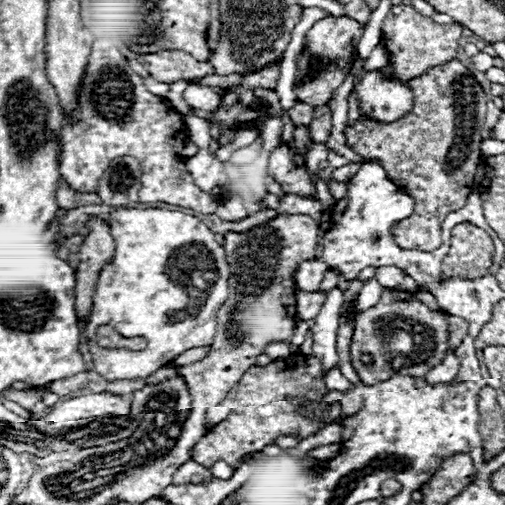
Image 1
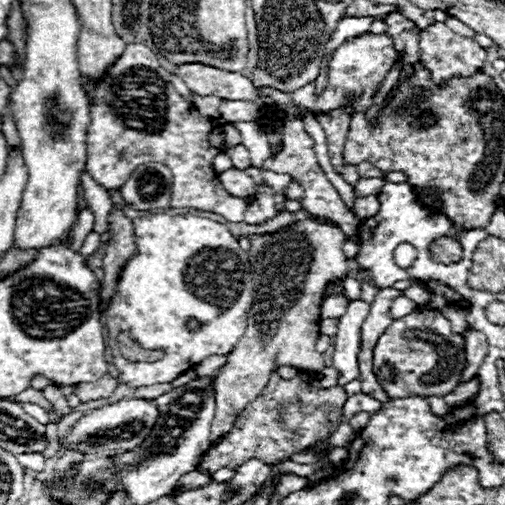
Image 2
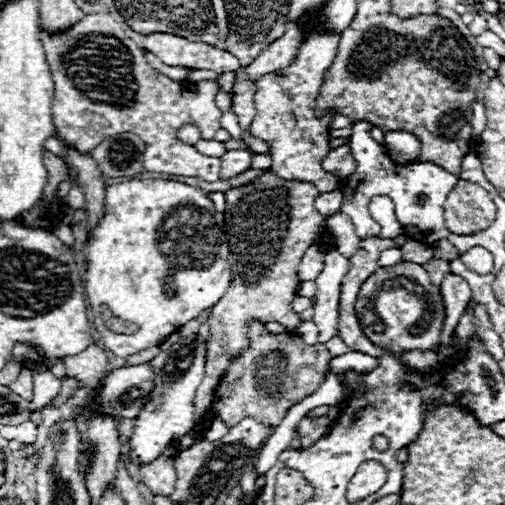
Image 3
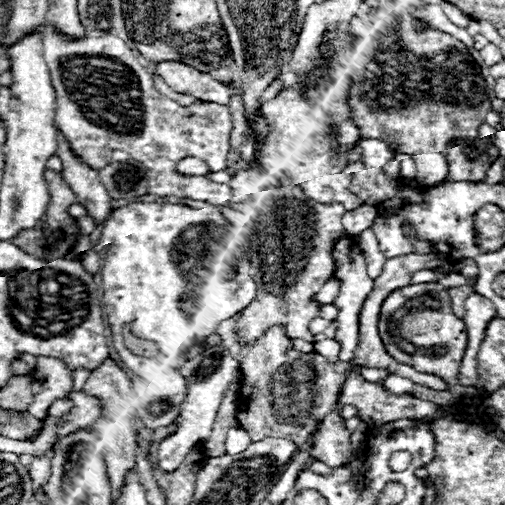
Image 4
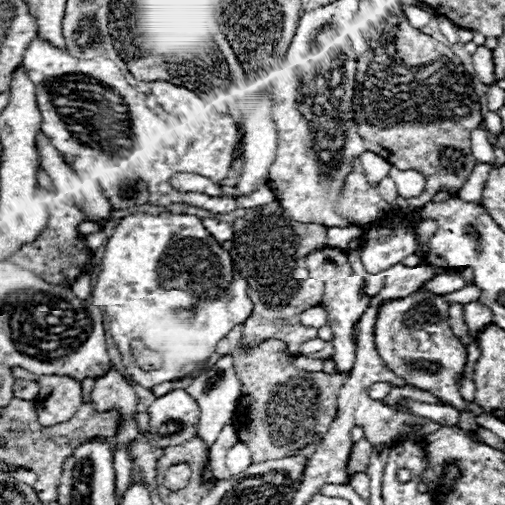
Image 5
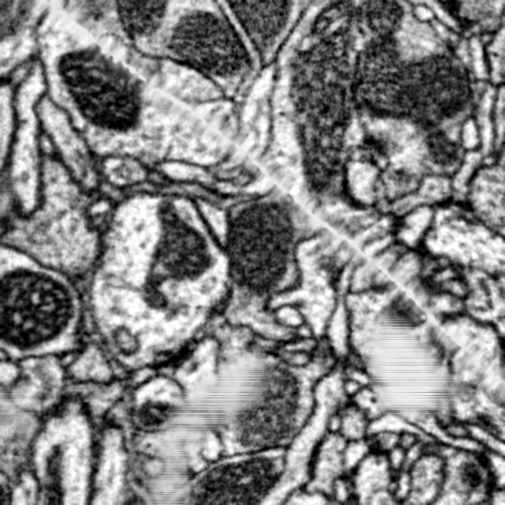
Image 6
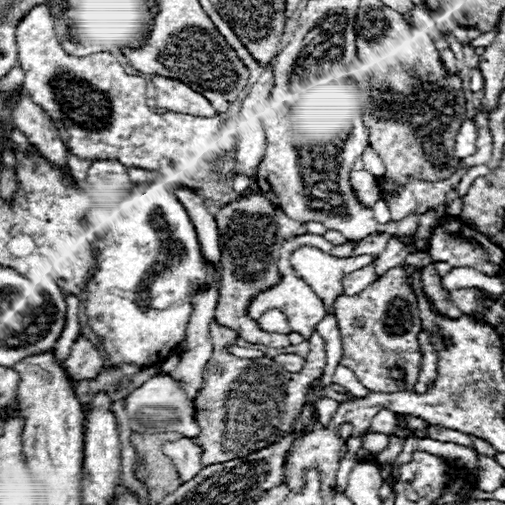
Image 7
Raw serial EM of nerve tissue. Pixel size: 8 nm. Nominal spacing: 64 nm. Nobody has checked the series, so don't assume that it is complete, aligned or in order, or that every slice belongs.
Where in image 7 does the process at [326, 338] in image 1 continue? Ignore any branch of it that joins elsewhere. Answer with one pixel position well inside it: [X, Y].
[305, 309]

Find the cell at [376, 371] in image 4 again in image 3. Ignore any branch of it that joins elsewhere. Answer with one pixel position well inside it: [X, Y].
[337, 347]

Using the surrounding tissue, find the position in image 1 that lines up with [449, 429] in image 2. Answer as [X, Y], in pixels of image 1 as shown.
[444, 410]

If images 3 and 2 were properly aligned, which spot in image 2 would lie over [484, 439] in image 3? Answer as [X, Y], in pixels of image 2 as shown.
[491, 493]

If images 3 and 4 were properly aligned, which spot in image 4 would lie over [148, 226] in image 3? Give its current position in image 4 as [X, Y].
[170, 247]

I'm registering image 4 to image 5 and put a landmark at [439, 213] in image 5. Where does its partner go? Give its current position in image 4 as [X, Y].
[456, 197]

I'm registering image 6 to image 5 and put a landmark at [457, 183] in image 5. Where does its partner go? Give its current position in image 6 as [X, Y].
[449, 177]

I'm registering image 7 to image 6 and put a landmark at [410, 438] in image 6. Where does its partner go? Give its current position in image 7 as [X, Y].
[402, 442]

